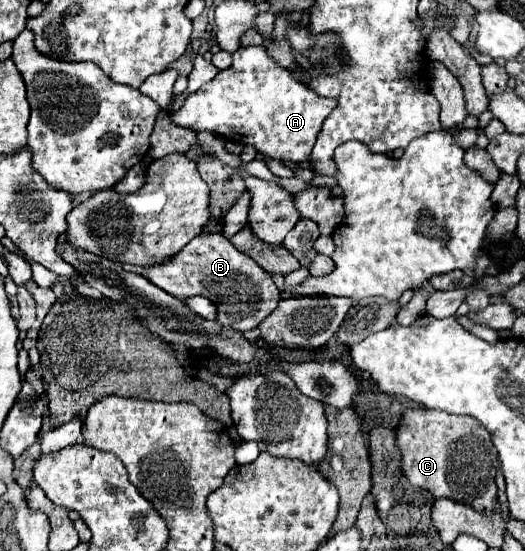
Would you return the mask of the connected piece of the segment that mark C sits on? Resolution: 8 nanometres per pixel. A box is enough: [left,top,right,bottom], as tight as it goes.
[398,409,498,511]

